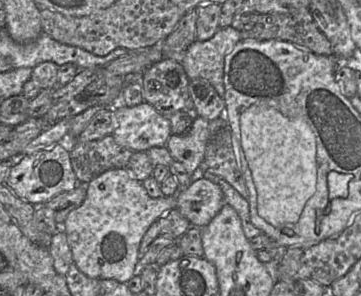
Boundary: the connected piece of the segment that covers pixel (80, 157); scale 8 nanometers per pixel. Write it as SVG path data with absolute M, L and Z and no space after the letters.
M112 134L98 140L87 142L78 142L69 136L68 142L73 143L73 148L69 153L69 157L73 171L80 183L88 183L109 169L126 168L134 152L117 144Z

